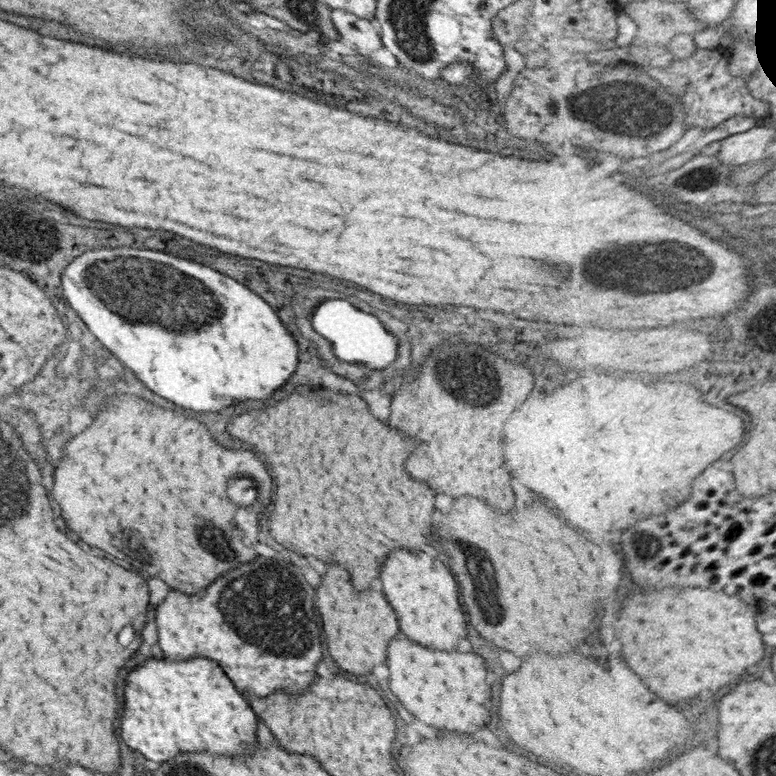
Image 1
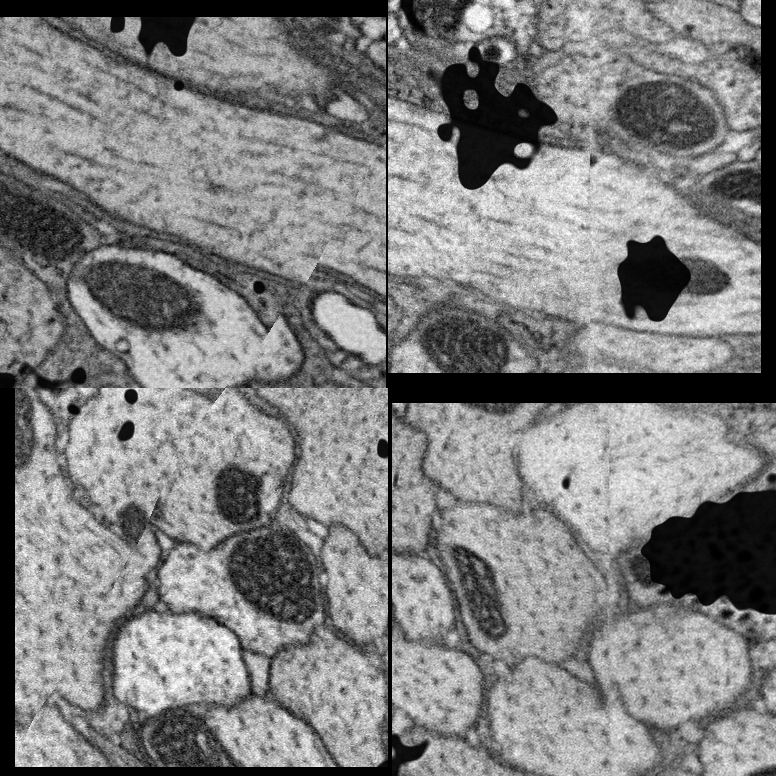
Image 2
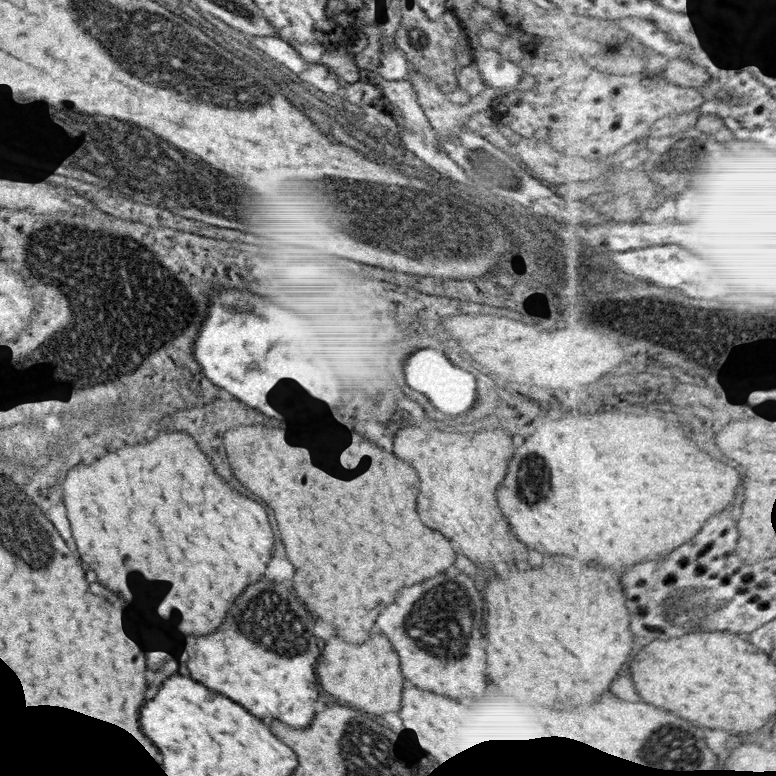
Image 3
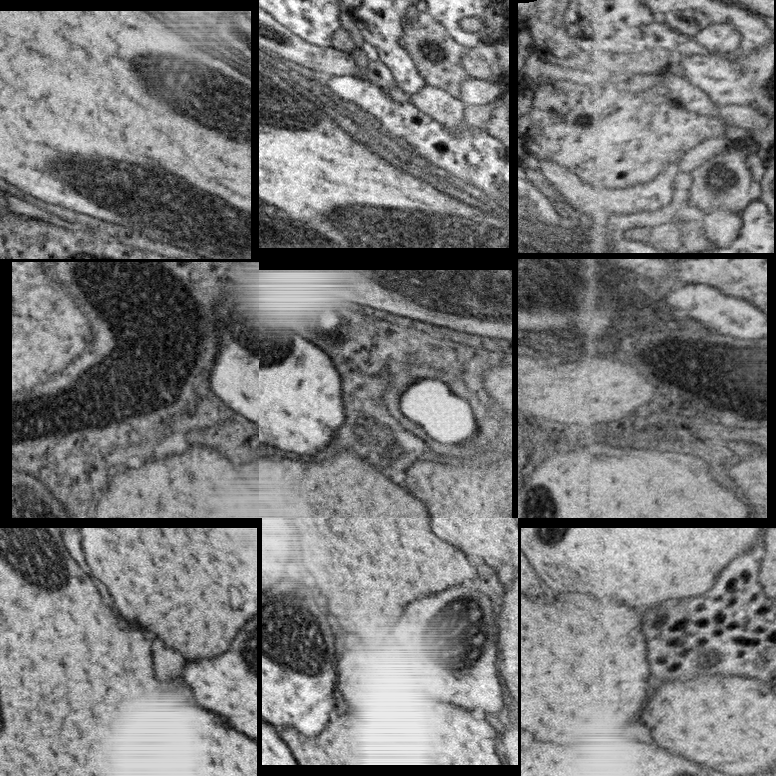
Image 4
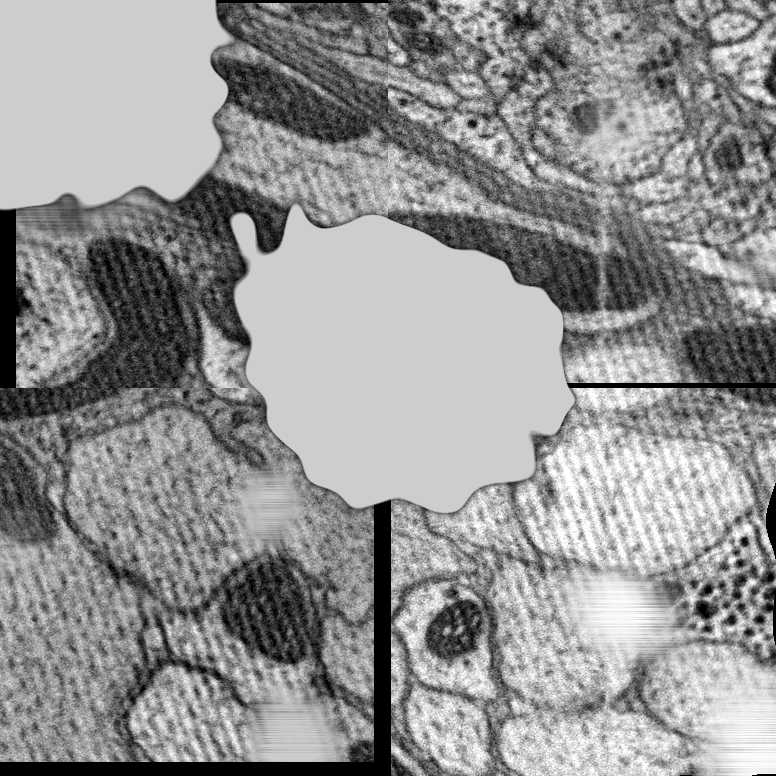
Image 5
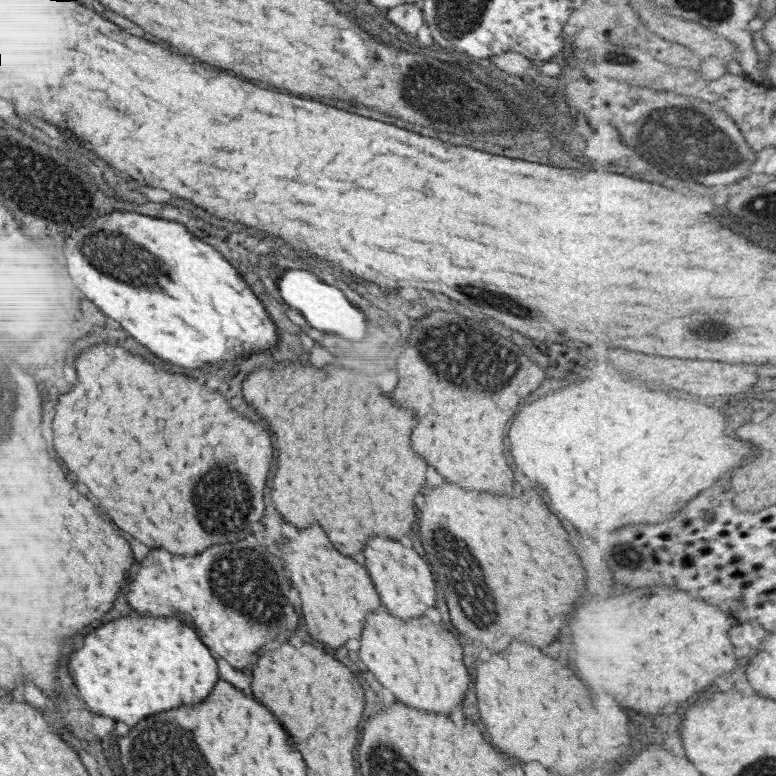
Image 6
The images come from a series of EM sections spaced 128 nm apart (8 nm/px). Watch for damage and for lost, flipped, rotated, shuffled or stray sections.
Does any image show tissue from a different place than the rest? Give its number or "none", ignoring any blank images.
none

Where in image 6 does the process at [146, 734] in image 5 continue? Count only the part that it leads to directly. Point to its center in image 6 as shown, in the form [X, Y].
[129, 669]

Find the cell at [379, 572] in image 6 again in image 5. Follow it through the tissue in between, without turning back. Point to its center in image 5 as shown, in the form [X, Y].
[445, 628]

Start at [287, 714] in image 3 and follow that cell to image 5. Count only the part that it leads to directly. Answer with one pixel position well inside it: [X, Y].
[256, 635]

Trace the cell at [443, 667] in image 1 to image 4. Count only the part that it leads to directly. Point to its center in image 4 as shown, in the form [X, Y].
[463, 747]

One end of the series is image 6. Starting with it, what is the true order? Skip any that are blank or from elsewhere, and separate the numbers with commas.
6, 2, 1, 5, 4, 3

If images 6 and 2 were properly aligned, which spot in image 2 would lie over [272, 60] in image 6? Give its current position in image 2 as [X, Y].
[263, 87]

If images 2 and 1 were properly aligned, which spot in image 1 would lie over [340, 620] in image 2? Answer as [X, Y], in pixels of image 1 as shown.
[331, 639]

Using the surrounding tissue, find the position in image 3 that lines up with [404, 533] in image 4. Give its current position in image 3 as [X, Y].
[379, 511]

